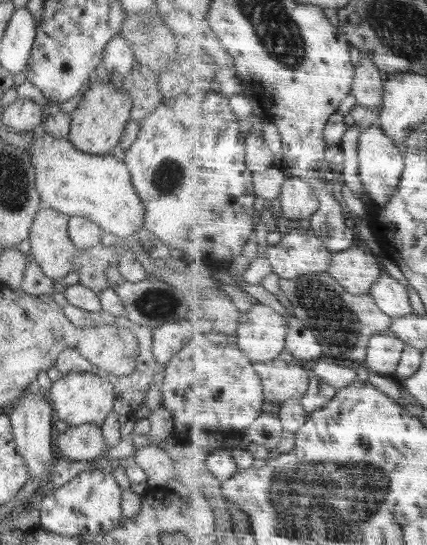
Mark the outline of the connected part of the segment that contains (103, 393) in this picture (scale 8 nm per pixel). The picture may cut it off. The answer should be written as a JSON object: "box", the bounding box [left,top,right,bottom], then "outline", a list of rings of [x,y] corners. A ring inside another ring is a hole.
{"box":[47,373,114,426],"outline":[[[68,373],[52,382],[47,399],[52,404],[53,413],[71,426],[97,424],[102,426],[105,418],[114,408],[114,387],[105,378],[94,373]]]}

